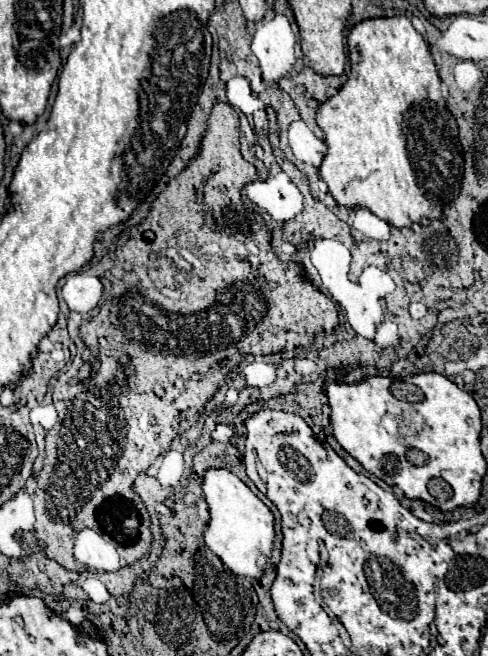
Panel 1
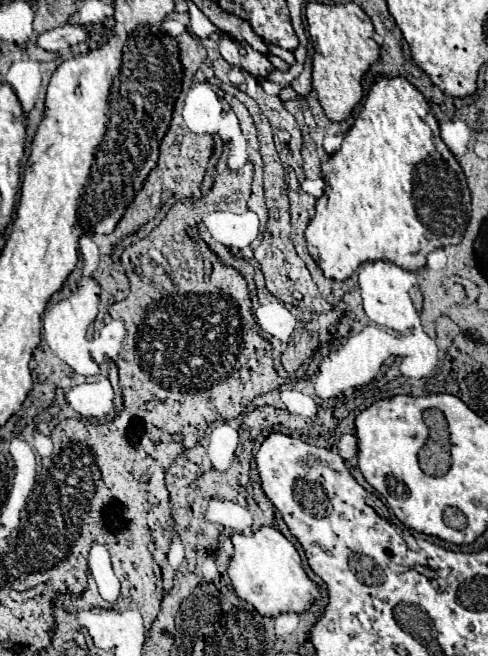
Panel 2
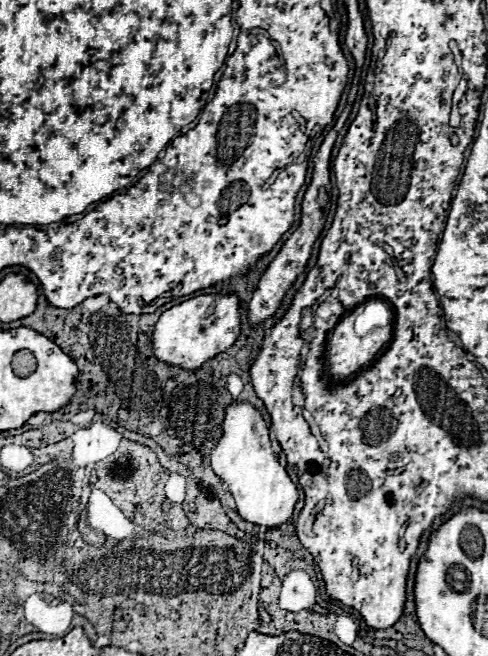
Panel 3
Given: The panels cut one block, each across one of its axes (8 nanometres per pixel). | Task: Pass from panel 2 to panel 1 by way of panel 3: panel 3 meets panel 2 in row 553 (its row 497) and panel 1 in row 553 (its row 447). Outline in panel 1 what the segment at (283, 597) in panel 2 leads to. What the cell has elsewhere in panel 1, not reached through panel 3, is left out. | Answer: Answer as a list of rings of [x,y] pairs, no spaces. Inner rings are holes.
[[[208,468],[204,474],[204,498],[210,506],[210,522],[204,530],[208,548],[236,574],[260,578],[268,566],[274,542],[274,516],[270,508],[230,470]]]

